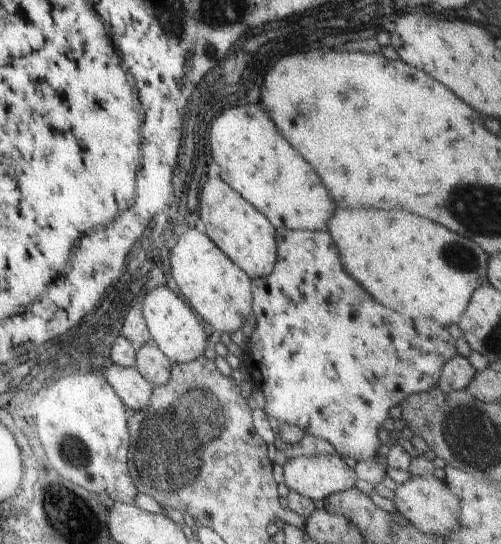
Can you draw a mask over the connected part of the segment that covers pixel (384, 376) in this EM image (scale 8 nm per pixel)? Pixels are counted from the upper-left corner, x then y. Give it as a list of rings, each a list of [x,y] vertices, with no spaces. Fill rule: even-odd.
[[[274,229],[276,242],[276,261],[271,272],[264,277],[251,281],[251,316],[254,323],[252,333],[248,336],[247,350],[243,356],[243,365],[254,388],[261,390],[265,405],[262,407],[266,416],[271,416],[279,423],[298,426],[305,435],[311,435],[329,442],[340,457],[351,456],[357,461],[375,456],[379,439],[377,430],[387,420],[389,410],[397,406],[410,394],[429,390],[436,386],[440,370],[446,360],[456,354],[455,339],[447,332],[446,327],[431,319],[410,319],[397,316],[395,312],[379,306],[367,296],[367,292],[355,282],[342,267],[339,255],[330,234],[325,230]]]

